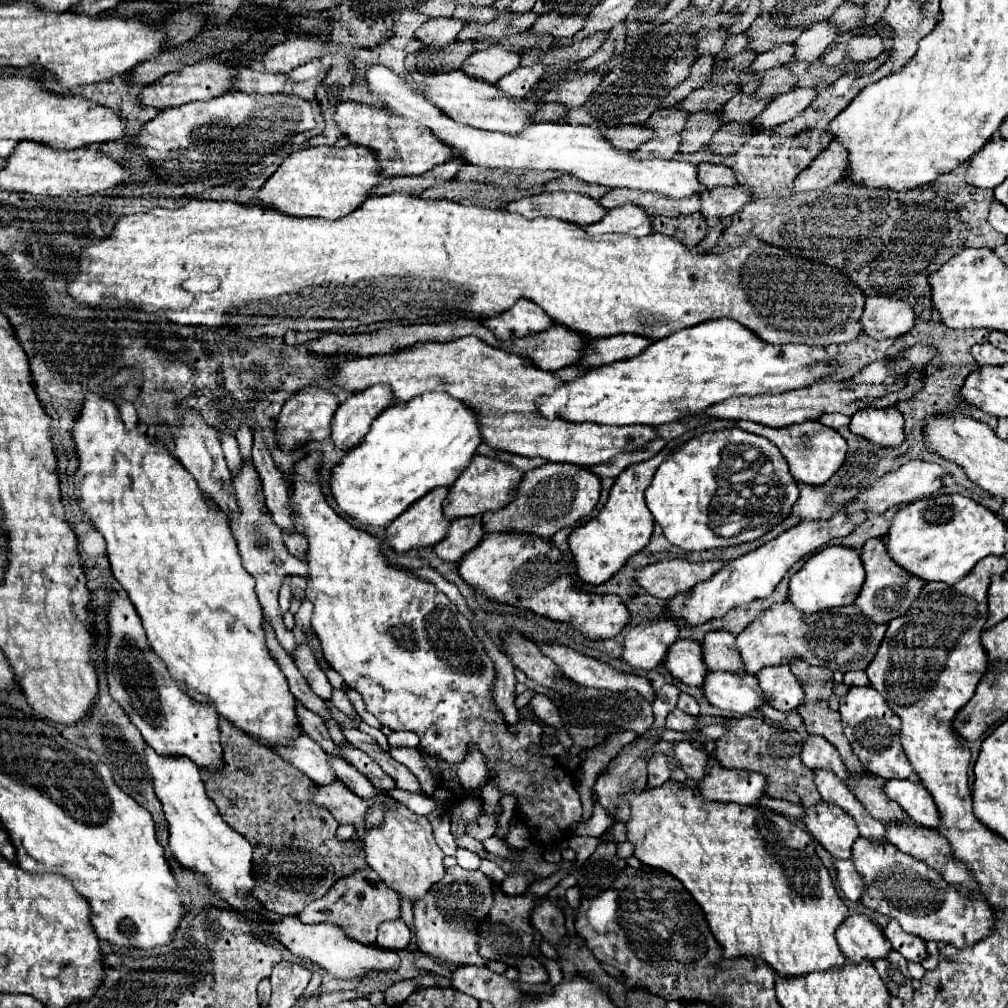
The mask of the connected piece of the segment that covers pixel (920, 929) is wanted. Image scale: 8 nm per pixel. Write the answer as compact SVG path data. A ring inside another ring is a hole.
M862 836L856 838L850 860L864 878L862 904L874 912L894 918L908 934L920 936L926 942L934 940L962 948L986 938L994 926L992 908L986 900L962 898L956 888L946 884L936 870L910 854L900 852L886 840L868 840Z

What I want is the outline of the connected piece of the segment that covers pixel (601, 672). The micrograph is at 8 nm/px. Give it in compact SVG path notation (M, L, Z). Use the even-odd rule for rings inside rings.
M546 644L542 646L542 654L552 658L558 664L560 672L578 686L592 686L600 690L636 690L650 702L654 698L648 678L622 674L604 662L578 654L572 648L560 644Z

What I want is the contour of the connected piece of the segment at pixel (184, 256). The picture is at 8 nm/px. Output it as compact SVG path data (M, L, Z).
M388 194L388 196L372 196L368 202L362 202L362 206L338 220L326 220L326 218L290 218L284 216L276 210L266 210L262 206L246 206L246 204L236 204L236 202L212 202L212 200L190 200L186 206L168 210L168 208L154 208L150 212L138 212L132 216L122 216L112 234L100 242L92 242L80 252L80 268L68 284L68 292L72 298L80 304L86 304L90 308L100 308L106 312L108 318L116 320L126 314L126 306L132 310L144 310L148 314L154 312L164 312L164 318L182 324L182 326L206 326L206 328L218 328L224 326L224 316L234 316L234 310L242 310L242 306L250 306L250 302L270 302L270 298L282 298L282 294L294 294L294 302L298 302L298 294L302 290L322 290L322 294L358 294L358 290L382 290L386 298L386 314L390 314L392 320L408 320L408 322L418 322L418 318L426 318L430 310L462 310L462 312L472 312L482 318L492 318L496 314L502 314L510 310L520 298L526 298L534 304L538 304L556 324L572 328L574 332L586 336L586 338L606 338L606 336L616 336L616 334L636 334L644 336L650 340L660 340L664 336L674 334L676 330L690 328L696 324L702 324L706 320L716 320L716 318L730 318L752 330L760 340L770 342L770 344L808 344L808 346L830 346L830 344L842 344L854 340L860 332L860 316L864 312L864 294L862 290L834 268L828 266L816 266L804 258L794 258L792 254L772 248L758 238L748 238L742 246L732 248L722 254L692 254L684 244L680 244L676 238L666 236L666 234L648 234L644 238L632 238L632 236L622 236L622 234L604 234L604 236L590 236L582 226L574 226L570 222L558 220L558 218L534 218L528 220L520 214L512 214L506 210L488 210L480 206L462 206L450 200L422 200L416 196L408 194Z

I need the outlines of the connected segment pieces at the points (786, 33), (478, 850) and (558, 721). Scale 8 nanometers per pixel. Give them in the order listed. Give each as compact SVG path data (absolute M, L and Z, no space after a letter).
M768 16L756 18L750 30L746 30L748 48L756 54L762 54L782 44L792 44L798 38L798 34L802 34L802 30L804 28L778 28Z
M462 836L462 838L458 838L458 840L456 840L456 844L458 844L460 848L466 848L466 850L470 850L470 852L478 854L480 858L486 858L486 856L488 856L488 852L486 852L484 844L482 844L482 842L478 842L478 840L474 840L474 838L470 838L470 836Z
M536 694L536 696L532 698L530 706L532 706L534 714L536 714L542 722L546 722L548 726L554 726L554 728L558 728L558 730L564 728L564 726L562 726L562 716L558 714L558 708L554 706L554 702L552 702L548 696Z

